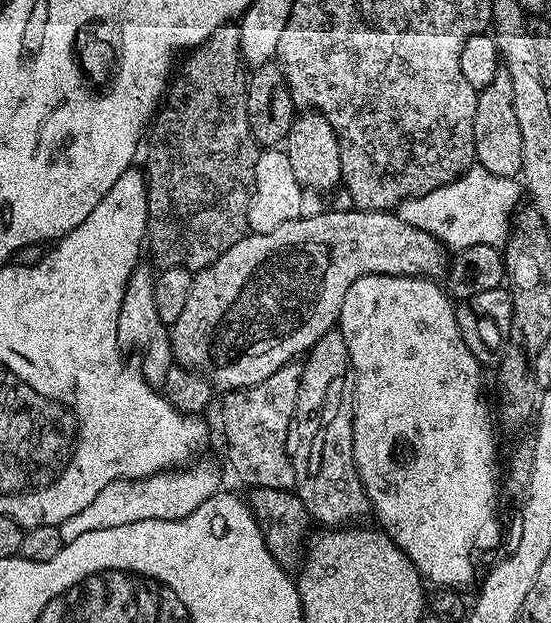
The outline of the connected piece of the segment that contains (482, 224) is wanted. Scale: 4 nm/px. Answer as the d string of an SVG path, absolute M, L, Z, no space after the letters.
M471 167L448 184L431 193L423 193L418 197L418 205L410 205L410 209L406 209L406 217L410 217L410 223L416 227L431 233L450 251L473 245L501 246L510 233L512 214L519 204L518 189L520 193L520 185L515 178L497 177L487 169Z

